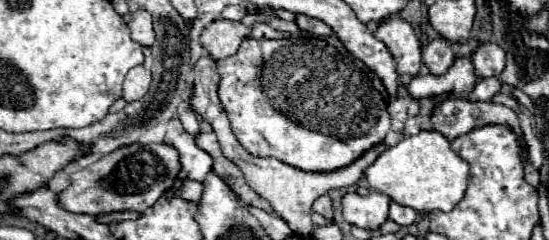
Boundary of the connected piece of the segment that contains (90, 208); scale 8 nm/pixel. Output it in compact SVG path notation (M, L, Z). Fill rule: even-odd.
M128 145L72 173L68 187L56 193L56 199L58 205L70 213L98 215L112 211L142 211L154 205L154 201L174 183L178 169L178 153L170 145ZM122 163L126 163L126 173L120 169Z

